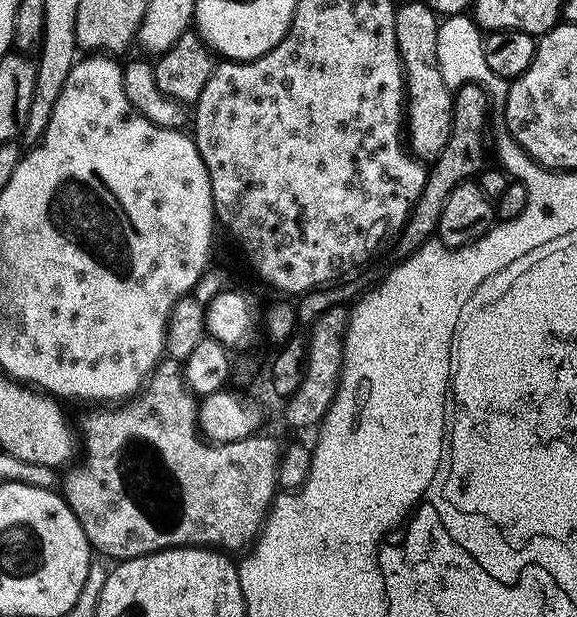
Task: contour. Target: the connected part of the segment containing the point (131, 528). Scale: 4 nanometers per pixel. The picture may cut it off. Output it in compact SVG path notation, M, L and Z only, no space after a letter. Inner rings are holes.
M165 356L153 368L152 374L148 381L144 383L139 394L133 394L131 398L113 405L111 408L89 409L92 410L89 414L81 416L80 426L78 422L78 438L82 443L82 457L67 471L69 474L65 473L63 475L62 497L74 512L78 524L86 532L88 545L92 547L97 555L105 554L105 556L100 556L105 559L112 558L111 560L141 558L147 554L157 554L160 550L170 550L178 546L202 546L205 548L219 548L224 552L233 552L232 550L240 549L240 551L243 551L245 548L251 547L252 543L256 541L256 535L264 527L264 521L268 518L268 510L272 506L272 499L278 493L276 477L280 467L282 442L279 442L276 438L267 438L264 432L257 432L252 437L243 438L237 442L209 442L200 432L198 412L196 411L197 405L197 395L193 394L192 389L188 386L188 381L184 379L182 363Z

